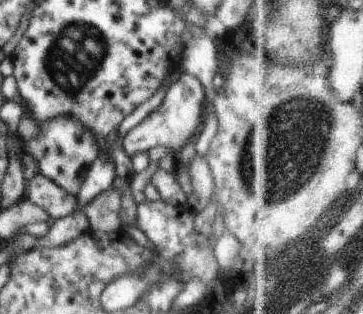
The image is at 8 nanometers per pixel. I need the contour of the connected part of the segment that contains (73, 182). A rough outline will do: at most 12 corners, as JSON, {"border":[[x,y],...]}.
{"border":[[75,117],[27,143],[39,174],[76,197],[100,153]]}

